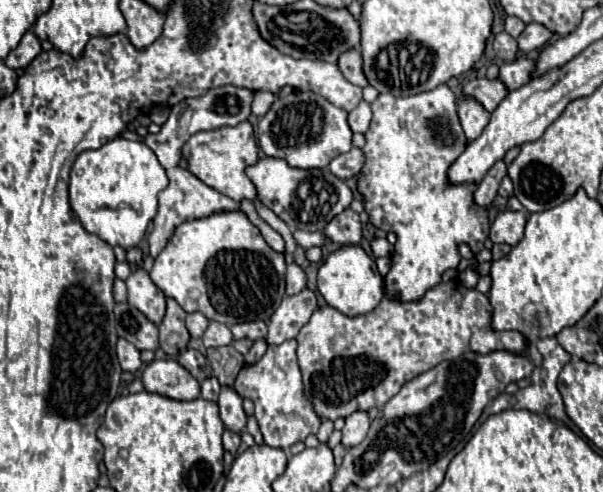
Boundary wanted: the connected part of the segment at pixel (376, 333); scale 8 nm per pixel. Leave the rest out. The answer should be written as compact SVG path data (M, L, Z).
M459 280L441 282L415 302L383 296L373 312L355 318L325 304L313 312L311 320L297 334L305 394L323 420L337 420L357 410L381 410L405 382L443 360L455 360L463 352L525 352L523 334L517 330L493 330L491 314L489 298L477 288L465 288Z

